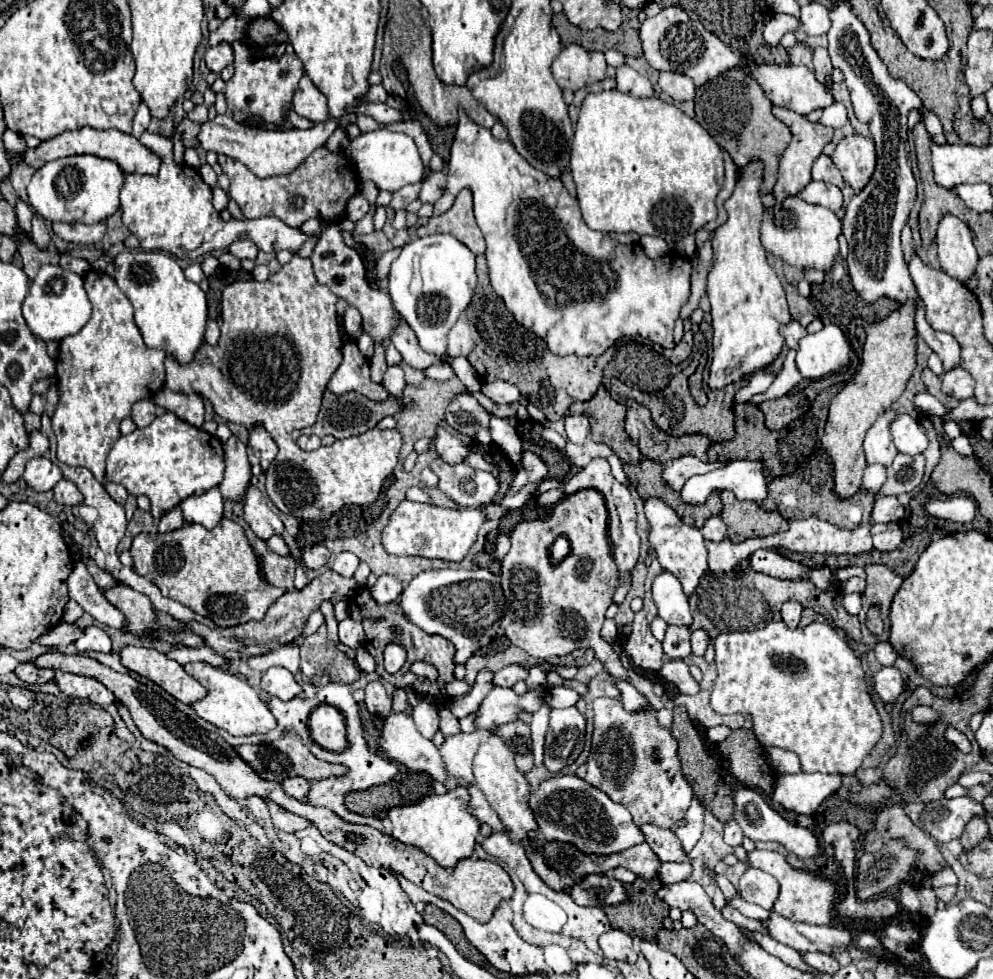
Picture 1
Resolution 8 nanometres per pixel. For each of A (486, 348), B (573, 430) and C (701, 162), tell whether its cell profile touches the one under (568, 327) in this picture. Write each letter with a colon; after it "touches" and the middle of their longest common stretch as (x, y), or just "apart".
A: touches (530, 329)
B: apart
C: touches (585, 222)

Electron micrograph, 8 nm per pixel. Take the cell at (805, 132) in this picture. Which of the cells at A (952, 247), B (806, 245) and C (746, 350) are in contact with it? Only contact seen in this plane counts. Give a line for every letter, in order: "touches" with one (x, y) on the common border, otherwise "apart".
A: apart
B: touches (782, 201)
C: touches (762, 201)

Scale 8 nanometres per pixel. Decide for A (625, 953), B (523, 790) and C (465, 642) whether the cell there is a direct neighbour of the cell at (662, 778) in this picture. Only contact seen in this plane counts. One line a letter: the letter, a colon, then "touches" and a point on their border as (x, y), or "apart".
A: apart
B: apart
C: apart

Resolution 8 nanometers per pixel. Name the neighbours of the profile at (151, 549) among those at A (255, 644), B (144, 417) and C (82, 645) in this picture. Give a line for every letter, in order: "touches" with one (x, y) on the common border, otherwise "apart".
A: touches (253, 620)
B: apart
C: apart

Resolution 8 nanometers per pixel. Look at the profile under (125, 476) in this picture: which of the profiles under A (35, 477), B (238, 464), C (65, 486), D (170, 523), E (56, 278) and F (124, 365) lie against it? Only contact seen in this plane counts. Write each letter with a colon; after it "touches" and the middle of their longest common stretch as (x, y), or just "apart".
A: apart
B: touches (224, 464)
C: apart
D: touches (169, 509)
E: apart
F: touches (107, 456)

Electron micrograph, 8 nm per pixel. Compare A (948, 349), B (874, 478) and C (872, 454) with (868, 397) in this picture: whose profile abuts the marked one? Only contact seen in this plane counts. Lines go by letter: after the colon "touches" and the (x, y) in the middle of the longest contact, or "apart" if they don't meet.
A: touches (914, 322)
B: touches (862, 475)
C: touches (867, 430)

